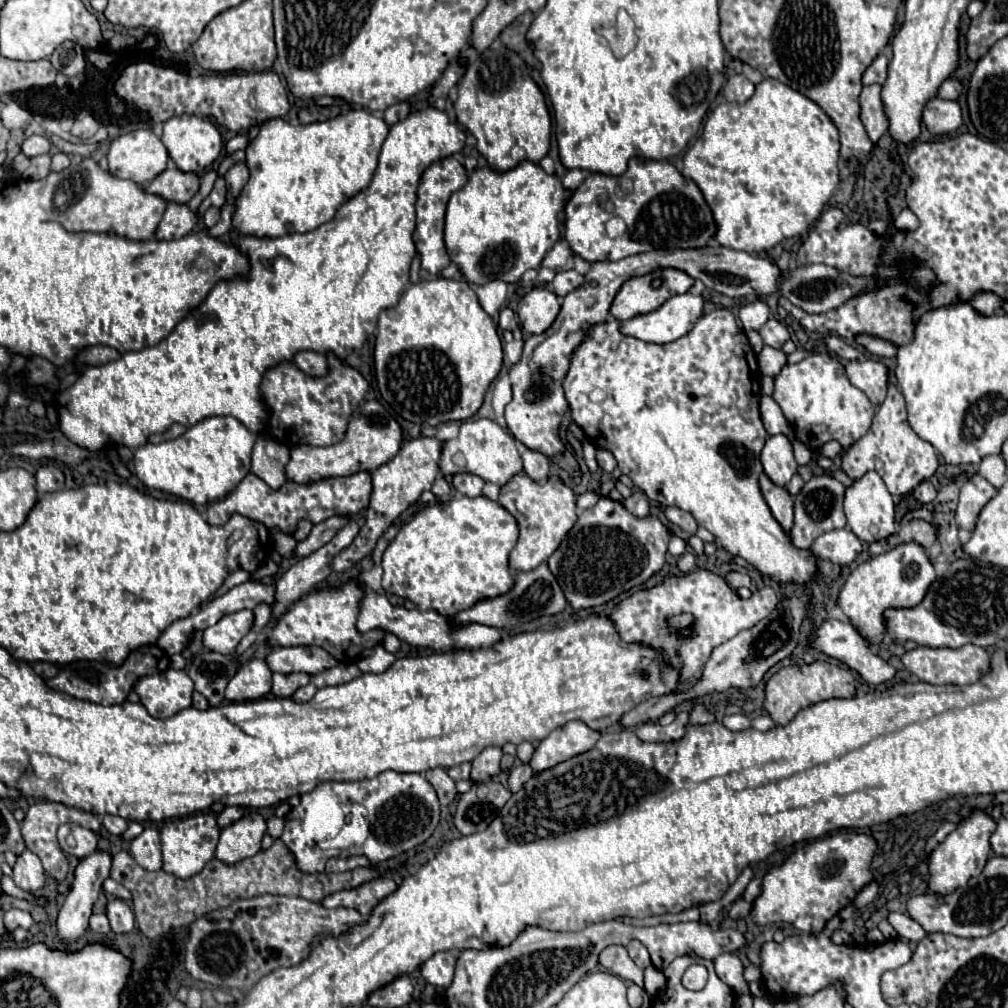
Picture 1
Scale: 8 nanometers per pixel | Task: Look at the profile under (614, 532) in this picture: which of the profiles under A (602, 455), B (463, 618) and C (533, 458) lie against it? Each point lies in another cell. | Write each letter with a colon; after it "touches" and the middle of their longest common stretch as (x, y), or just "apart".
A: apart
B: touches (558, 583)
C: apart

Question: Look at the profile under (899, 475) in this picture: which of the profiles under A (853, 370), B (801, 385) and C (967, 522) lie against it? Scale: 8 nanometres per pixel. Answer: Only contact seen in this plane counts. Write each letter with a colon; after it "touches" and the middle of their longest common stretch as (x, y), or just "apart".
A: touches (885, 395)
B: touches (865, 433)
C: apart

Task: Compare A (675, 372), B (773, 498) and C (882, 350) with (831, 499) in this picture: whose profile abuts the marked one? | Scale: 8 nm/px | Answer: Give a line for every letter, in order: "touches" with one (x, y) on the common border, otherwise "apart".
A: touches (795, 546)
B: touches (793, 515)
C: apart

